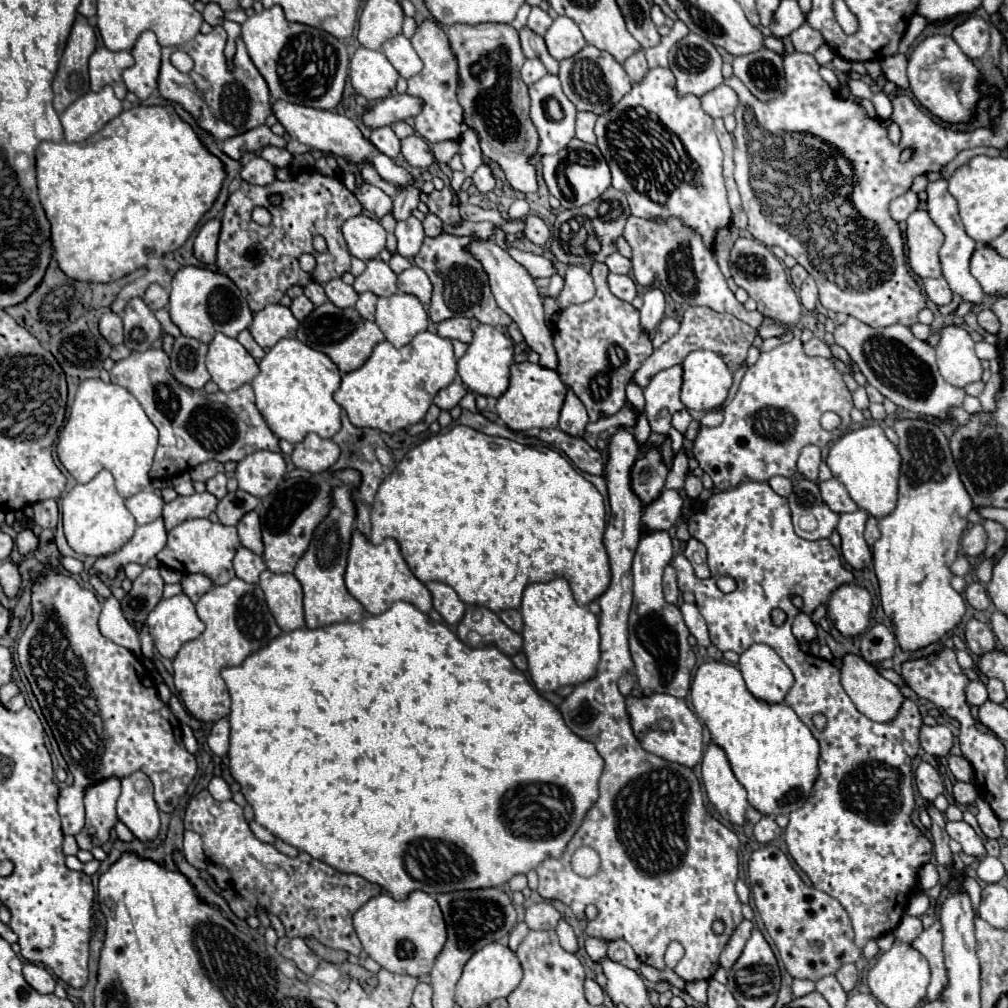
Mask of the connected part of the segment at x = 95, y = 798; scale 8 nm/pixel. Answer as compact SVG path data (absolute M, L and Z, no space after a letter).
M108 778L100 784L94 784L86 790L84 804L86 804L86 826L96 828L96 836L88 836L82 830L76 840L82 850L92 850L94 846L102 846L110 838L110 830L116 826L116 800L120 796L120 780Z

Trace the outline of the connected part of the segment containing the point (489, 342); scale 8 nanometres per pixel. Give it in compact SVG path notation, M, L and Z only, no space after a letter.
M480 324L474 330L474 340L470 342L466 354L458 360L458 376L462 378L466 388L476 392L476 394L482 394L482 396L500 398L508 388L510 366L514 362L512 360L512 348L514 348L514 342L502 328Z

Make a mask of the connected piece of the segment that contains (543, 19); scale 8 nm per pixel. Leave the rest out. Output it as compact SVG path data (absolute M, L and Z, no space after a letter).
M534 6L532 12L530 12L530 16L528 16L528 28L532 32L536 32L536 34L542 36L550 28L550 24L552 24L552 16L546 14L544 10L540 10L538 6Z

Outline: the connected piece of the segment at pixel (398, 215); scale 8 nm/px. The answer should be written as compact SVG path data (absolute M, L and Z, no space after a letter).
M416 180L414 186L404 188L404 190L398 190L398 194L394 196L392 216L394 216L398 222L410 218L410 216L412 216L412 210L418 208L418 204L420 204L420 200L418 200L420 188L422 188L422 180Z

